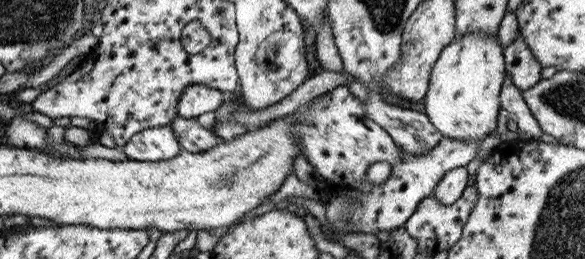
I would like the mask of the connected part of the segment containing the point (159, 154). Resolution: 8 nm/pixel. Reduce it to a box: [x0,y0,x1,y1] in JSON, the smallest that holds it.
[123,124,180,162]

